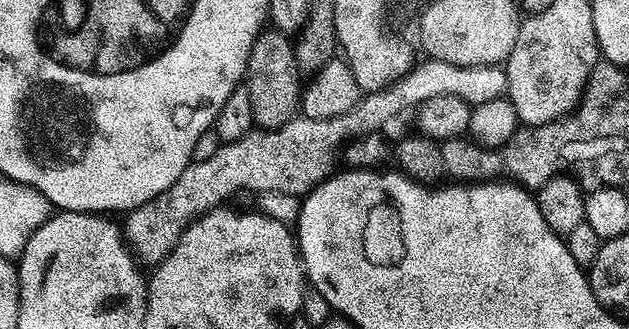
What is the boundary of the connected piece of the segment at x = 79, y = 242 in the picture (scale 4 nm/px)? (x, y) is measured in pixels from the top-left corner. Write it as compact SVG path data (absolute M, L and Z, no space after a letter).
M77 210L56 212L49 216L34 232L34 236L30 236L26 248L18 259L20 292L26 292L26 294L32 292L38 296L40 288L42 288L40 282L44 278L48 284L64 282L64 288L66 288L66 282L70 278L70 280L78 282L74 288L78 292L82 292L84 298L88 294L90 294L90 298L102 298L102 300L126 296L128 300L132 300L132 304L140 304L140 298L148 298L145 275L140 275L139 268L141 269L141 267L137 264L132 252L126 247L121 227L117 223L115 226L108 218L111 217L100 214L79 214Z

